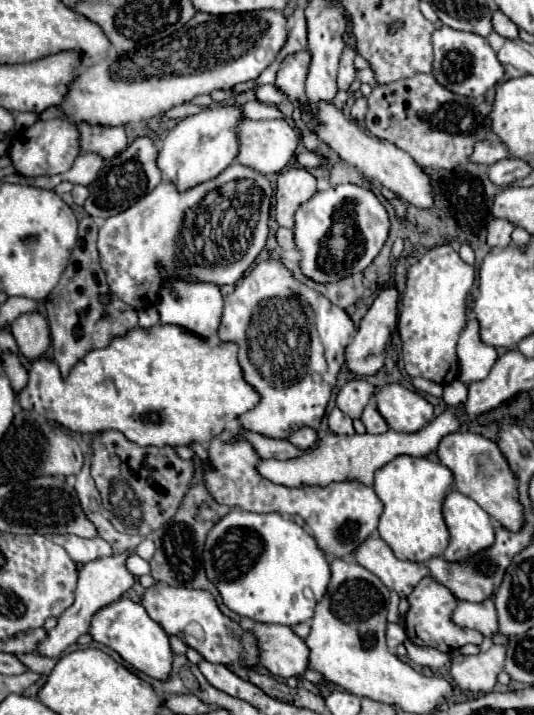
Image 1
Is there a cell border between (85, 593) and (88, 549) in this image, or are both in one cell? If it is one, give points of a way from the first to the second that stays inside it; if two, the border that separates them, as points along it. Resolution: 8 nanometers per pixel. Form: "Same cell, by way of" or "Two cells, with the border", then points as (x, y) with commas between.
Two cells, with the border (83, 565), (86, 564), (86, 562), (91, 562), (92, 560), (99, 560), (102, 558), (113, 556), (115, 553)

